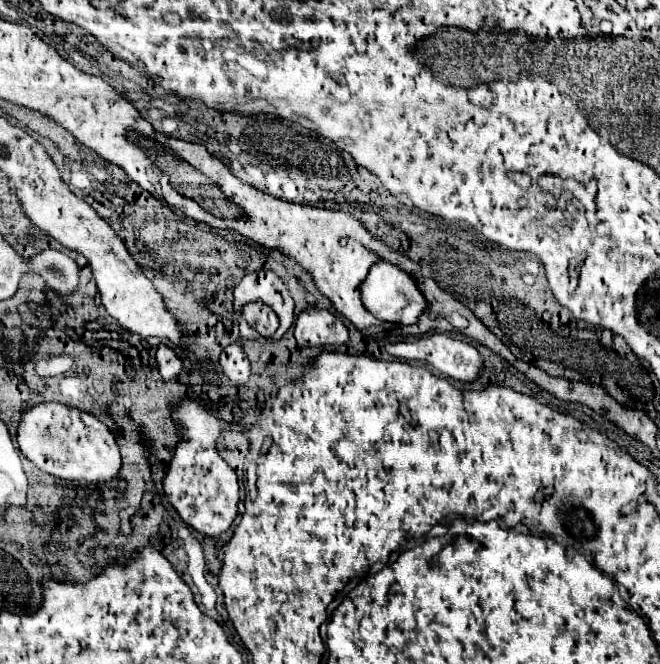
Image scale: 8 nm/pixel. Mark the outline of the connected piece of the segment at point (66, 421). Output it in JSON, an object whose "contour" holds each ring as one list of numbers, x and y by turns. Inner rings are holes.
{"contour":[[60,402,34,406,22,416,18,426,18,446,40,470,62,480,106,484,118,476,122,466,116,438,106,430,106,424,84,410]]}

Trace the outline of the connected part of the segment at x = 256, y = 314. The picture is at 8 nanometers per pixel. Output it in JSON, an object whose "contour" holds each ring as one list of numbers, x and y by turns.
{"contour":[[248,302,242,306,242,318,260,334,260,336,272,336,278,328,278,322,274,318,274,312,264,306,264,302]]}

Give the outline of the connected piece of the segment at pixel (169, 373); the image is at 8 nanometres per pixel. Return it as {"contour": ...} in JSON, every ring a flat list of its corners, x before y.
{"contour":[[166,344,158,346,156,362,158,362,160,376,164,380,172,380,172,378,176,378,182,372,182,358,176,356,176,352,170,346,166,346]]}

